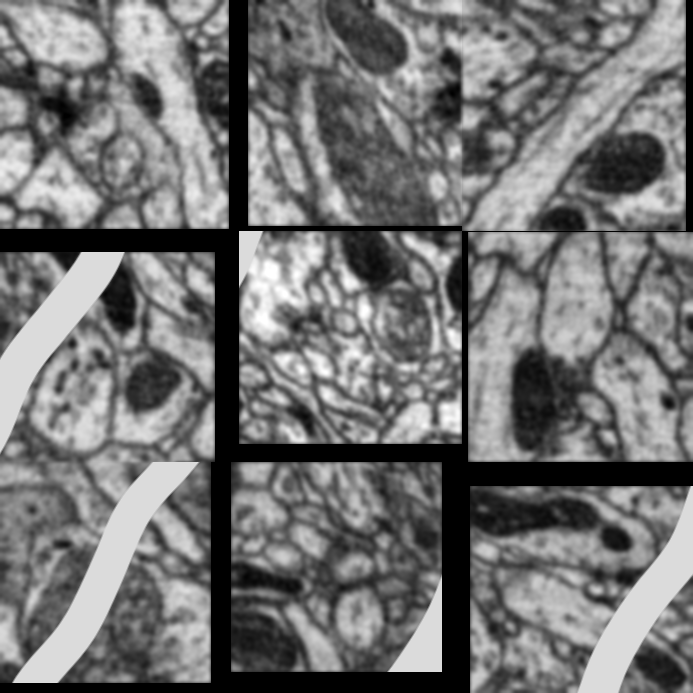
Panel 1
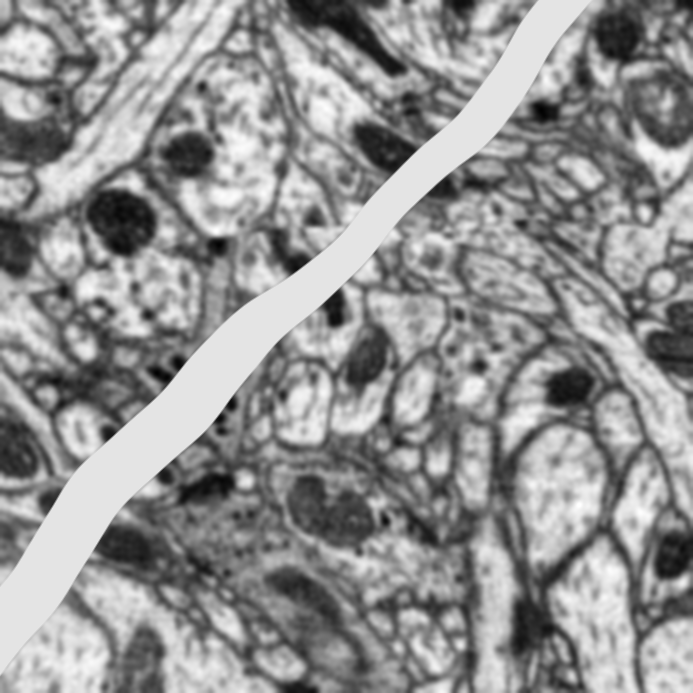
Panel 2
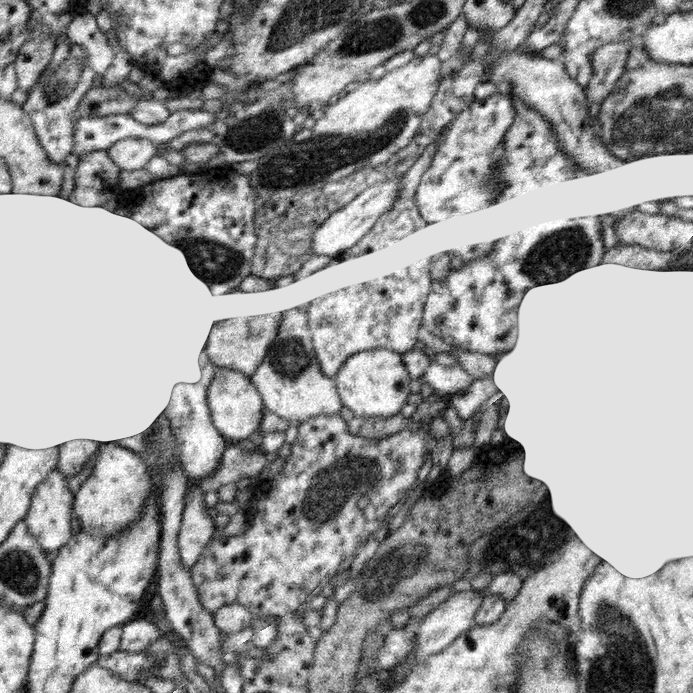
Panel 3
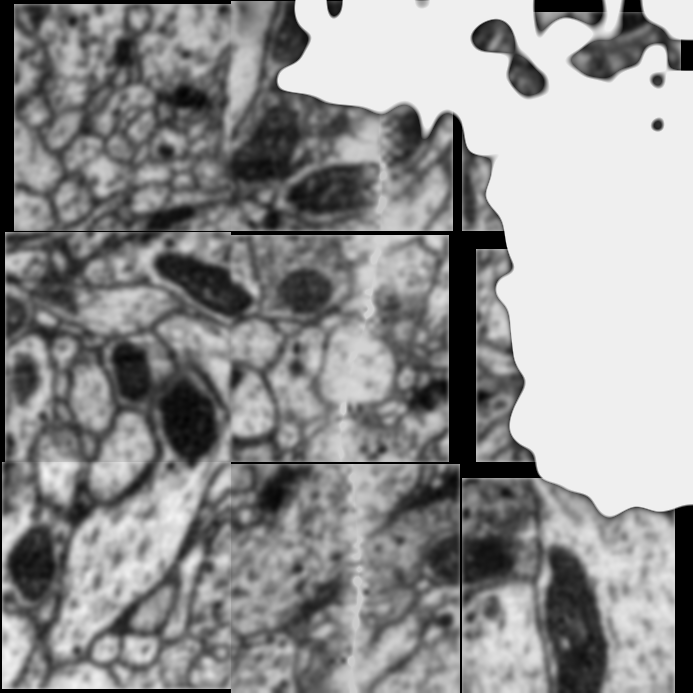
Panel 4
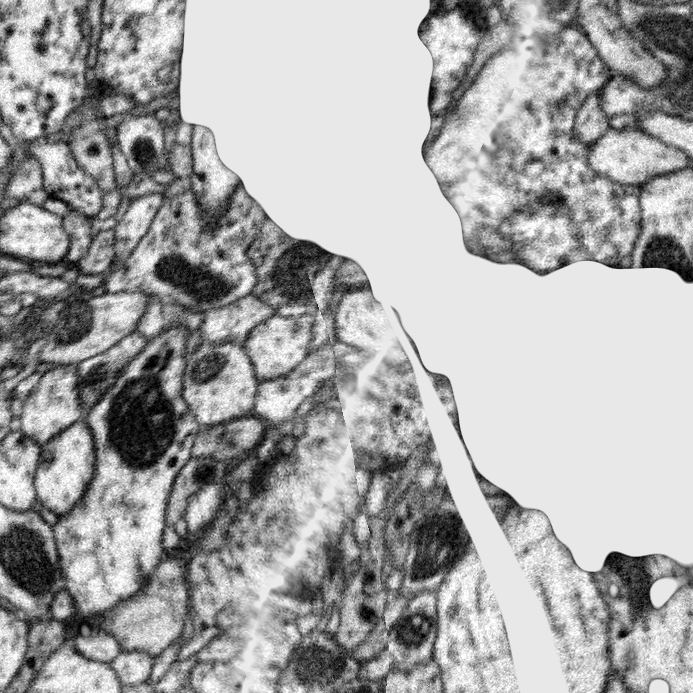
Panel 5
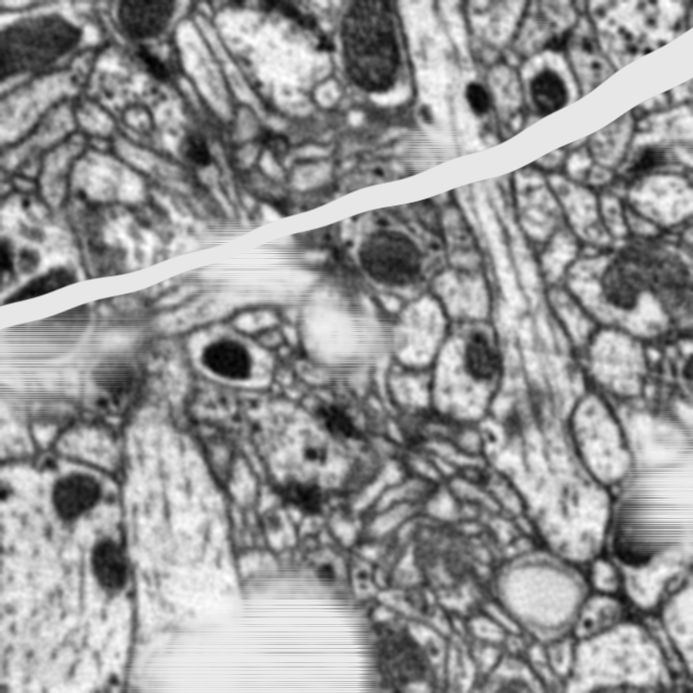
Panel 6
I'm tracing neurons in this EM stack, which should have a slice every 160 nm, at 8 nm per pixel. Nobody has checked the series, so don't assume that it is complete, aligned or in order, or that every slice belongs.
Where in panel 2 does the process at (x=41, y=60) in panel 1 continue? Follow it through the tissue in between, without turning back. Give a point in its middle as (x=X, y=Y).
(x=500, y=282)

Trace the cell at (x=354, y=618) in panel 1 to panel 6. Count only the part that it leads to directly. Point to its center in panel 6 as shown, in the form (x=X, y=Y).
(x=49, y=536)

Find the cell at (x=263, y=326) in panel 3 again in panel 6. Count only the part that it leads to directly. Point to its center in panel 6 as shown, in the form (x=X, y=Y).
(x=466, y=296)

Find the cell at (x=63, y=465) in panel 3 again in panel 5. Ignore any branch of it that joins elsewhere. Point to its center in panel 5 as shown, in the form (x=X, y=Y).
(x=49, y=410)

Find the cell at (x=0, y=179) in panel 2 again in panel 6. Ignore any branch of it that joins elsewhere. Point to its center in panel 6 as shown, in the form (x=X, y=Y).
(x=97, y=177)

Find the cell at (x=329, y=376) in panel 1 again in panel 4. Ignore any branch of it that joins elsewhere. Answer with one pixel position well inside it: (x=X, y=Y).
(x=149, y=200)

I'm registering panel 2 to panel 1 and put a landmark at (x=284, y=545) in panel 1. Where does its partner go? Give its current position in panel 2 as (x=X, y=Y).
(x=14, y=340)

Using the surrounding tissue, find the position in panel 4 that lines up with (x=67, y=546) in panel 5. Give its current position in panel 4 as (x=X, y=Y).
(x=92, y=527)

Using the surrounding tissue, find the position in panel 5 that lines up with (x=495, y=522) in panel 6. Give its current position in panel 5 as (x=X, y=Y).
(x=186, y=533)

